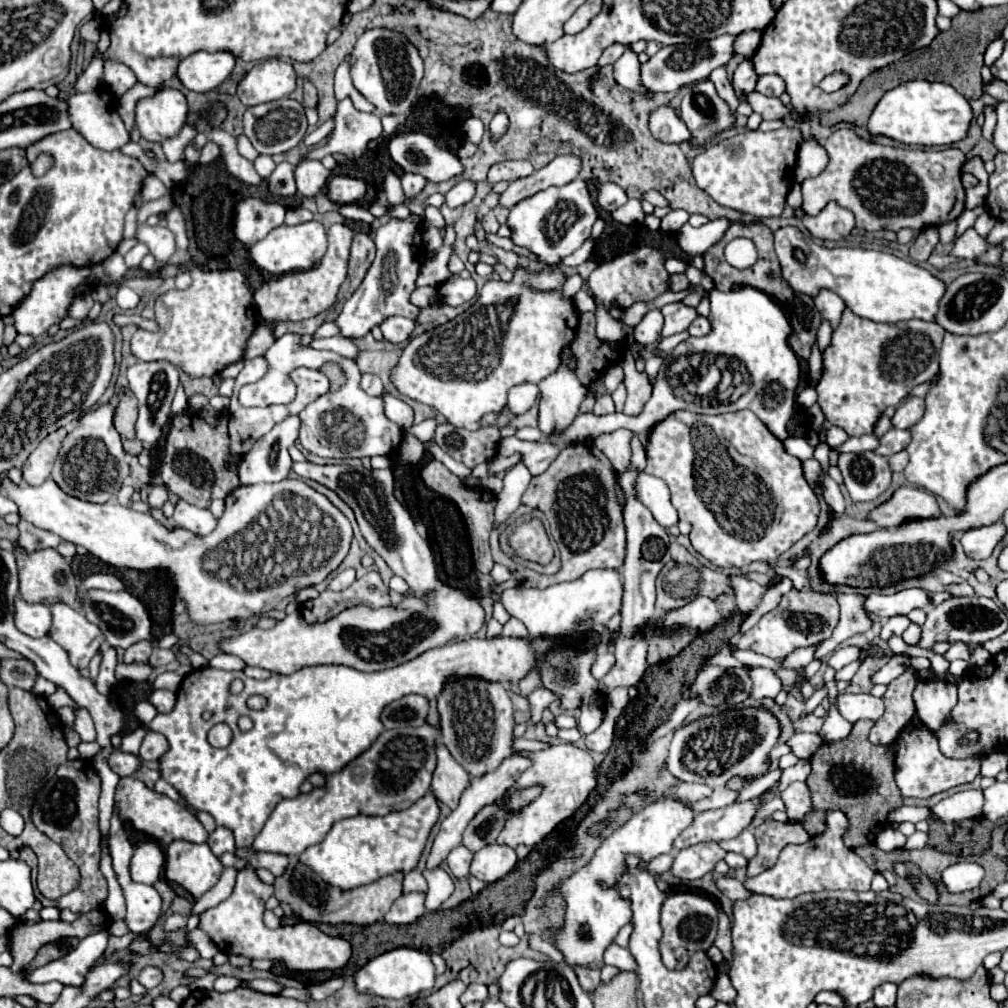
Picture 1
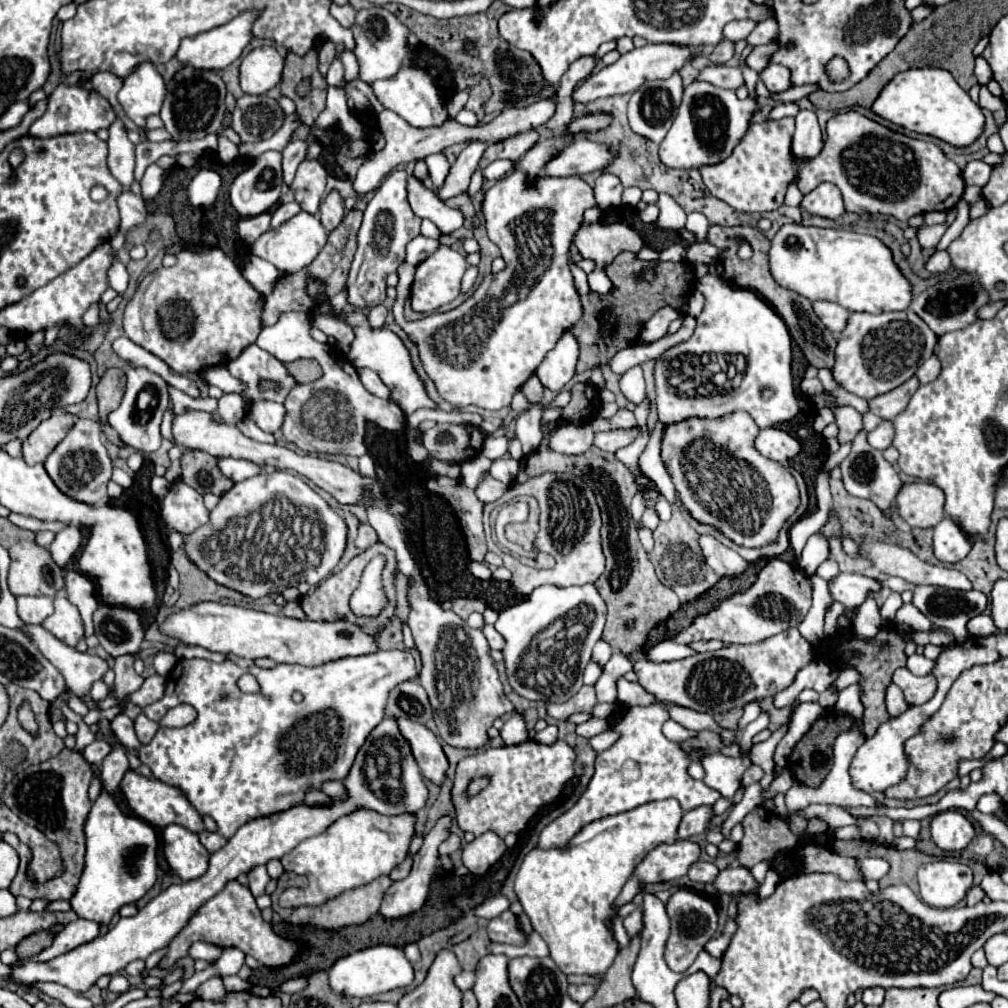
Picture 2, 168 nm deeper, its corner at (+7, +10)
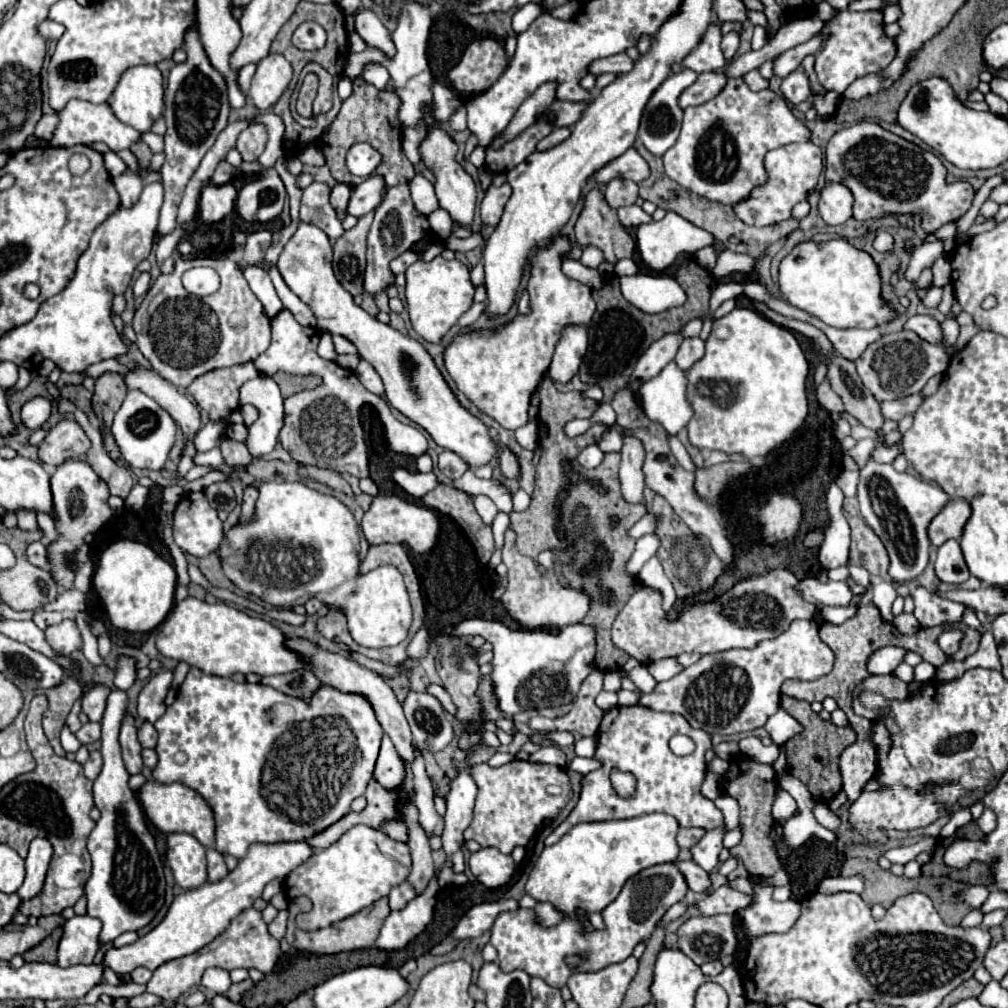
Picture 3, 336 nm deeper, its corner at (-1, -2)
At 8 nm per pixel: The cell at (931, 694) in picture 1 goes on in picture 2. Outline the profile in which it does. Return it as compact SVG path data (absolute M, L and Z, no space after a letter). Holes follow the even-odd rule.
M905 667L893 673L893 683L905 693L909 705L921 705L931 699L931 693L937 691L937 679L933 675L917 677Z

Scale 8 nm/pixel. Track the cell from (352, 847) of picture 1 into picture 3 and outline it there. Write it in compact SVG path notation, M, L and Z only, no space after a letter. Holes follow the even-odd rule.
M355 825L337 843L313 853L305 863L295 867L285 877L285 895L289 899L299 895L311 899L313 911L297 915L297 925L301 929L313 931L347 919L349 915L359 913L377 899L387 897L393 887L401 885L409 877L409 869L411 857L405 843L393 841L383 831Z

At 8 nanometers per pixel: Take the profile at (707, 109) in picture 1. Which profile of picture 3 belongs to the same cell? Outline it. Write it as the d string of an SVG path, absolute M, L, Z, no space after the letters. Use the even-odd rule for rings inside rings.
M729 79L729 85L711 101L697 105L697 107L687 107L681 133L677 143L663 155L665 163L665 173L677 181L683 189L697 193L709 201L717 201L723 205L737 205L745 199L749 199L751 191L761 187L767 181L767 171L763 165L765 153L789 143L807 143L811 141L811 131L809 127L799 121L787 101L779 95L773 93L771 89L763 89L759 93L751 91L743 79Z

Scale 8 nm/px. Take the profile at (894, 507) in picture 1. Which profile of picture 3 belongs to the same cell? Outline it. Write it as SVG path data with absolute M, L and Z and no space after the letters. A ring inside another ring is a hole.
M953 499L949 507L943 507L941 515L929 525L929 539L935 547L941 547L949 539L961 539L963 527L971 517L971 505L965 499Z

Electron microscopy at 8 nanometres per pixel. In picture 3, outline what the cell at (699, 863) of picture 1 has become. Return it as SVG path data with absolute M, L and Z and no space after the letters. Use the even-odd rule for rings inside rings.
M663 863L663 865L653 865L643 871L639 871L635 877L631 877L617 899L609 903L603 911L603 923L605 929L601 931L585 931L581 919L575 917L565 917L559 925L555 927L541 927L537 923L535 909L517 909L517 911L507 911L501 913L491 929L491 945L497 949L497 963L501 971L509 973L515 969L525 971L531 977L543 979L551 987L565 987L569 975L575 971L585 971L585 973L597 973L613 963L621 963L627 957L633 955L633 949L647 941L665 915L665 911L679 903L687 893L687 883L683 875L677 871L675 863ZM577 955L581 957L581 963L571 967L567 965L567 957Z

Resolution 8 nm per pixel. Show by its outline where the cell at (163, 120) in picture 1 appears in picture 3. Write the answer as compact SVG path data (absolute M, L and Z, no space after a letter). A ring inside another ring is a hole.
M135 65L123 71L117 87L111 93L109 105L115 113L115 117L131 127L135 127L137 131L149 131L153 121L157 117L161 117L163 113L163 77L159 73L159 69L155 65Z

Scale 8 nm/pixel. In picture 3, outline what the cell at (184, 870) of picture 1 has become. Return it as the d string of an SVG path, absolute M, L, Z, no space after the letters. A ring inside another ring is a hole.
M189 833L167 835L167 863L183 889L201 887L207 881L205 847Z

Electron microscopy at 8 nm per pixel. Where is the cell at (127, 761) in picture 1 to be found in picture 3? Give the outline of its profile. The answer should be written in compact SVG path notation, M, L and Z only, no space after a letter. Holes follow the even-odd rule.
M91 751L87 763L83 765L83 769L85 769L85 777L87 777L87 779L95 779L95 777L99 775L101 767L103 767L103 763L101 763L101 753L99 753L99 751Z

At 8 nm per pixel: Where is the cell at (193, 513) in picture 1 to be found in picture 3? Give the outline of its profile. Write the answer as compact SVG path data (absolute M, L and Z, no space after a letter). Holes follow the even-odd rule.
M201 491L187 493L179 501L173 521L173 539L183 553L195 557L205 557L217 551L223 539L223 527L217 511L207 503Z

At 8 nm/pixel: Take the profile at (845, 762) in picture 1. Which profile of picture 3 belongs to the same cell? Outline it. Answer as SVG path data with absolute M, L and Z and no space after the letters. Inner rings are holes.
M781 695L781 709L785 709L791 717L795 717L803 731L793 735L789 741L785 741L785 755L787 755L787 769L791 775L799 777L803 785L809 789L815 801L827 803L841 791L841 773L839 773L839 757L845 747L849 747L855 741L855 731L847 727L835 727L829 721L823 721L807 701L793 699L789 695Z

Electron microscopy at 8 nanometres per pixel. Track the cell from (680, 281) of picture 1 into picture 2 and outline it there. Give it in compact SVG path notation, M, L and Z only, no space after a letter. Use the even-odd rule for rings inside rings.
M623 251L615 257L615 261L605 269L609 279L613 281L615 289L601 297L597 293L589 293L581 297L583 303L583 317L571 327L573 337L579 343L579 363L577 373L583 373L587 369L593 369L597 365L605 365L613 359L613 355L625 347L629 347L641 333L643 323L663 305L677 307L683 315L687 315L687 295L691 293L695 285L695 275L689 267L689 263L663 263L663 261L643 261L633 251ZM645 267L653 269L653 281L645 281L637 275ZM683 303L683 307L681 307ZM633 313L635 313L635 331L633 331Z

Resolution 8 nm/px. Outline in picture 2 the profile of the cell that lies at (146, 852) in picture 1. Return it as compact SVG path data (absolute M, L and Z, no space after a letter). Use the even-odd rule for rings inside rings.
M103 789L85 823L87 853L85 871L71 899L73 911L97 923L109 923L127 903L137 903L157 879L157 835L149 823L119 811L115 799Z

